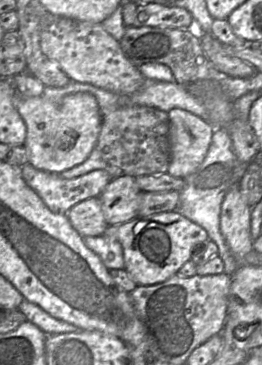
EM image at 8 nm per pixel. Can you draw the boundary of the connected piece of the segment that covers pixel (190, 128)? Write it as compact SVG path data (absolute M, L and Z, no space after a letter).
M182 109L168 112L171 161L167 173L185 179L204 161L216 127L207 120Z

